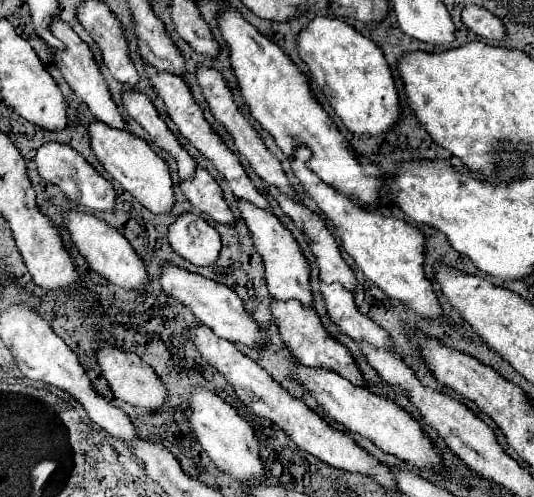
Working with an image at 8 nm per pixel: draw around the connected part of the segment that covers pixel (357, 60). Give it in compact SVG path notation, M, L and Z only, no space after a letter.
M316 16L298 32L296 50L298 50L298 56L302 58L302 62L308 66L312 80L320 86L328 84L330 106L334 108L336 116L344 122L344 126L350 132L376 136L376 134L382 134L382 132L390 130L398 122L400 102L398 102L398 92L396 92L396 86L394 86L394 78L392 78L392 72L390 72L390 68L384 60L382 50L370 38L364 38L352 26L348 26L346 22L342 22L338 18Z

